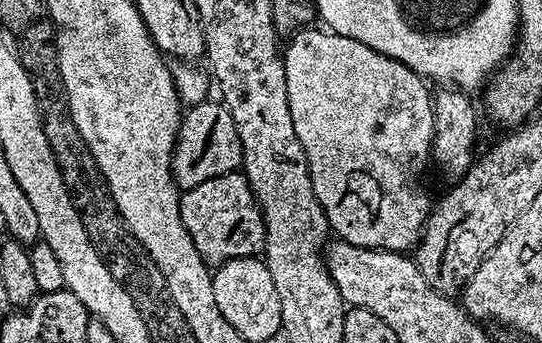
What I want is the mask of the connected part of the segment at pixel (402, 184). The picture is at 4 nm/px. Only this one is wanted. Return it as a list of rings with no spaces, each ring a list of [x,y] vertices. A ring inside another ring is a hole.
[[[309,27],[301,29],[299,33],[291,34],[289,41],[292,42],[289,43],[288,49],[286,45],[282,56],[286,71],[286,95],[290,103],[290,115],[294,119],[294,131],[306,151],[314,195],[318,199],[318,203],[322,203],[322,211],[328,220],[328,228],[339,240],[358,247],[388,249],[392,253],[415,250],[430,212],[428,193],[420,186],[420,176],[423,175],[424,168],[430,165],[432,136],[434,135],[434,115],[432,114],[434,97],[431,92],[428,94],[429,82],[416,74],[410,67],[406,67],[406,63],[398,63],[398,59],[382,55],[378,51],[366,47],[366,43],[358,43],[358,39],[346,39],[337,33],[316,28]]]

